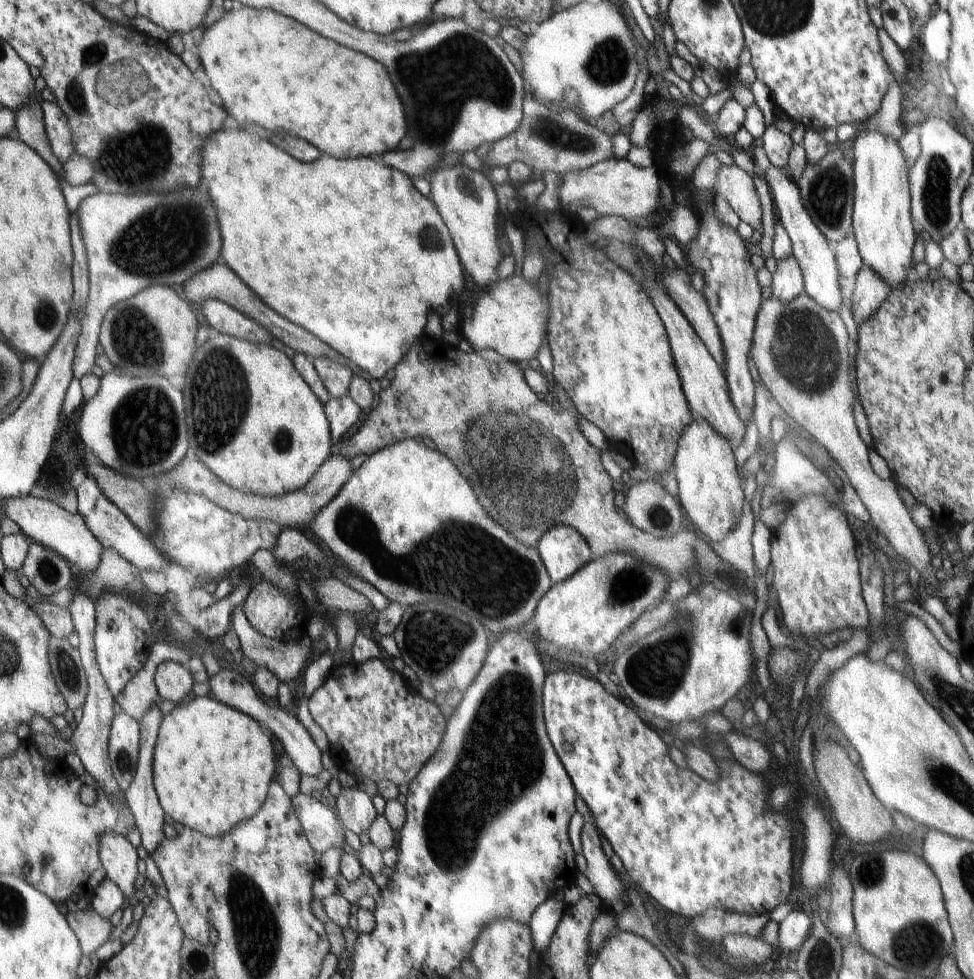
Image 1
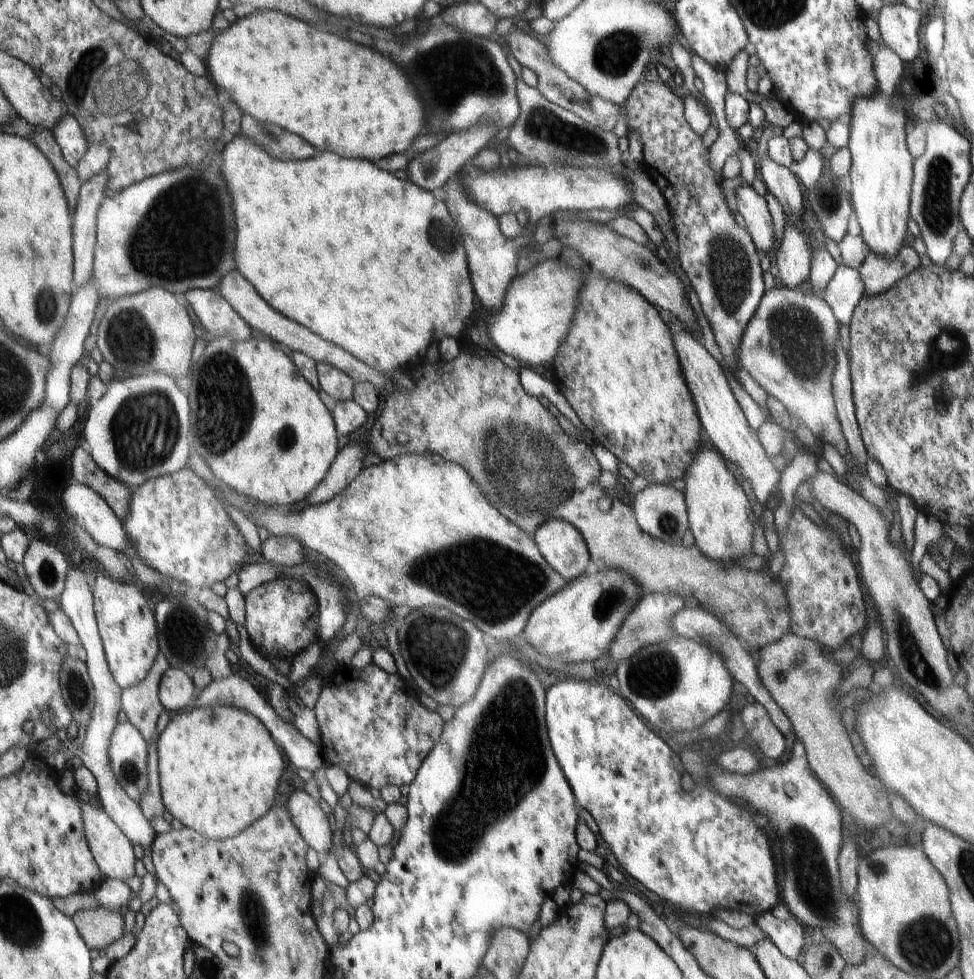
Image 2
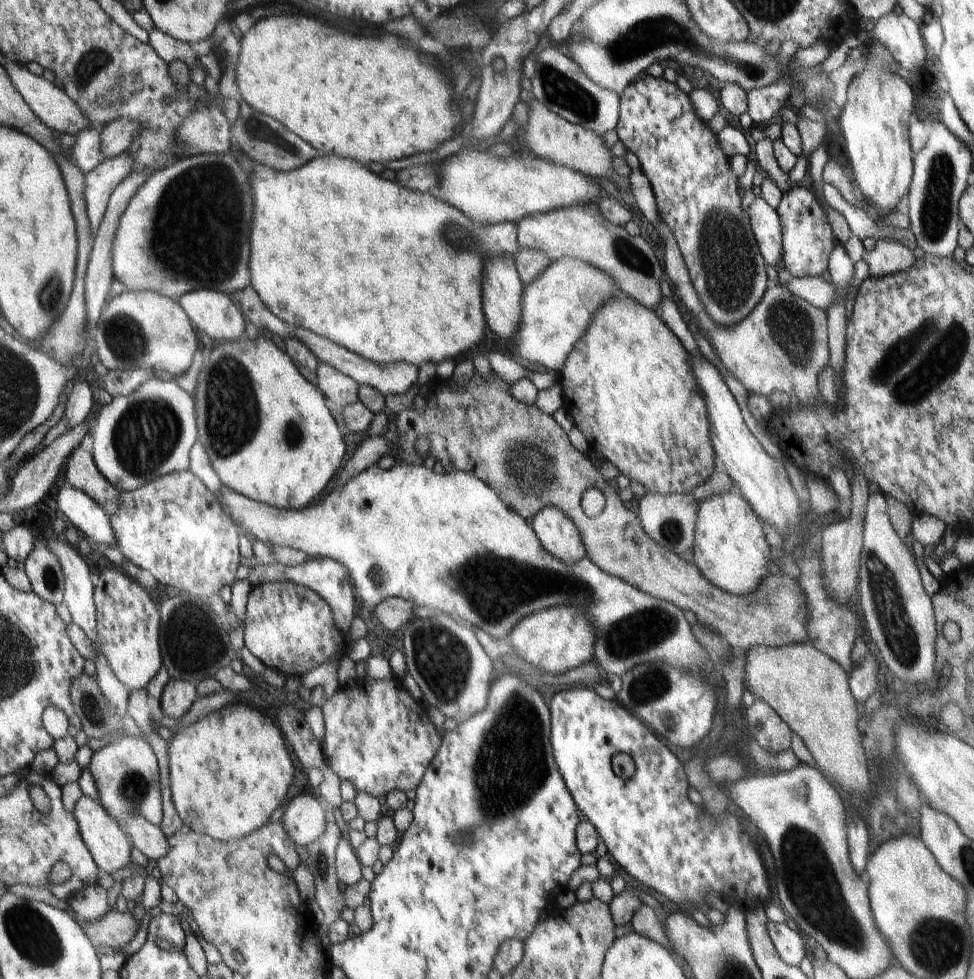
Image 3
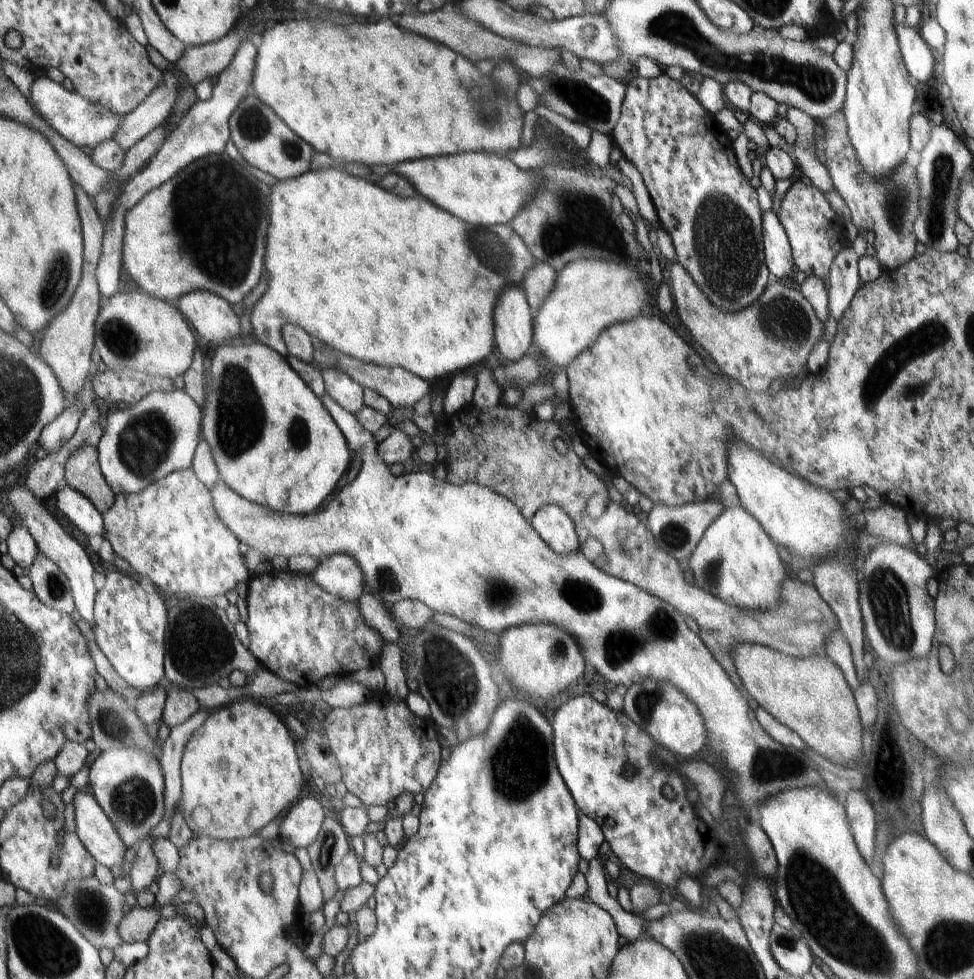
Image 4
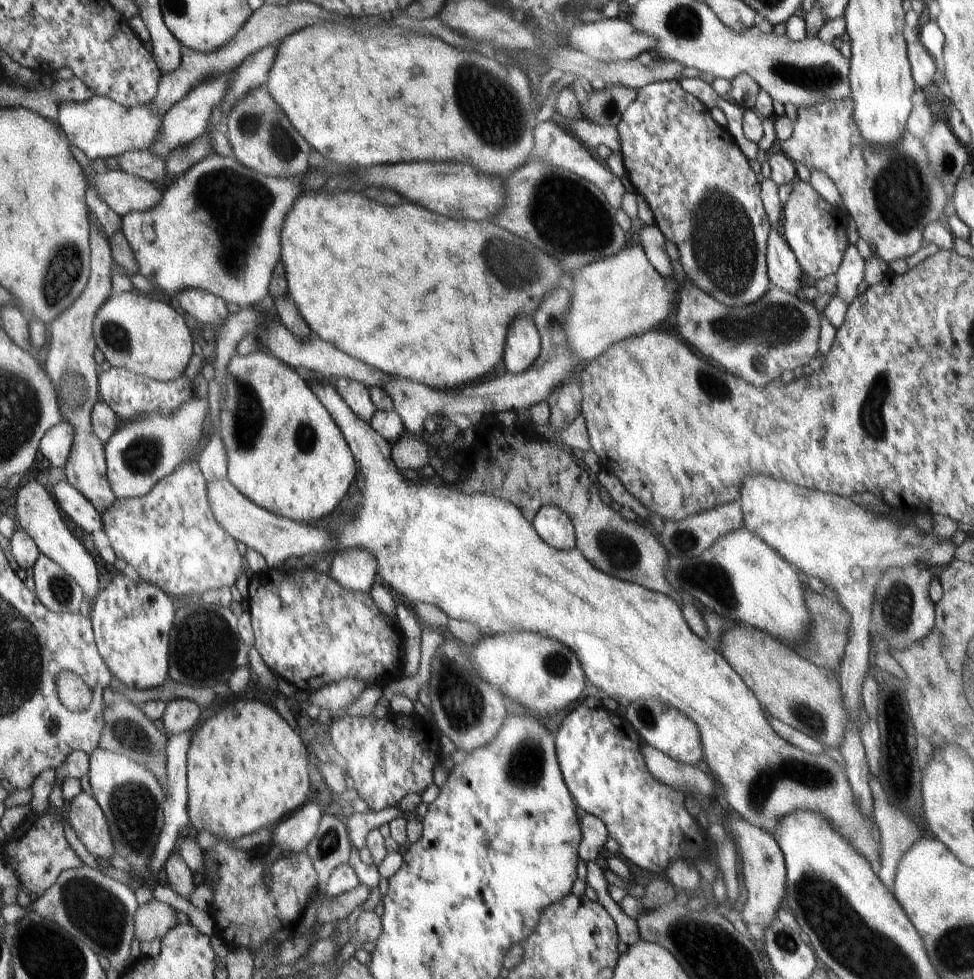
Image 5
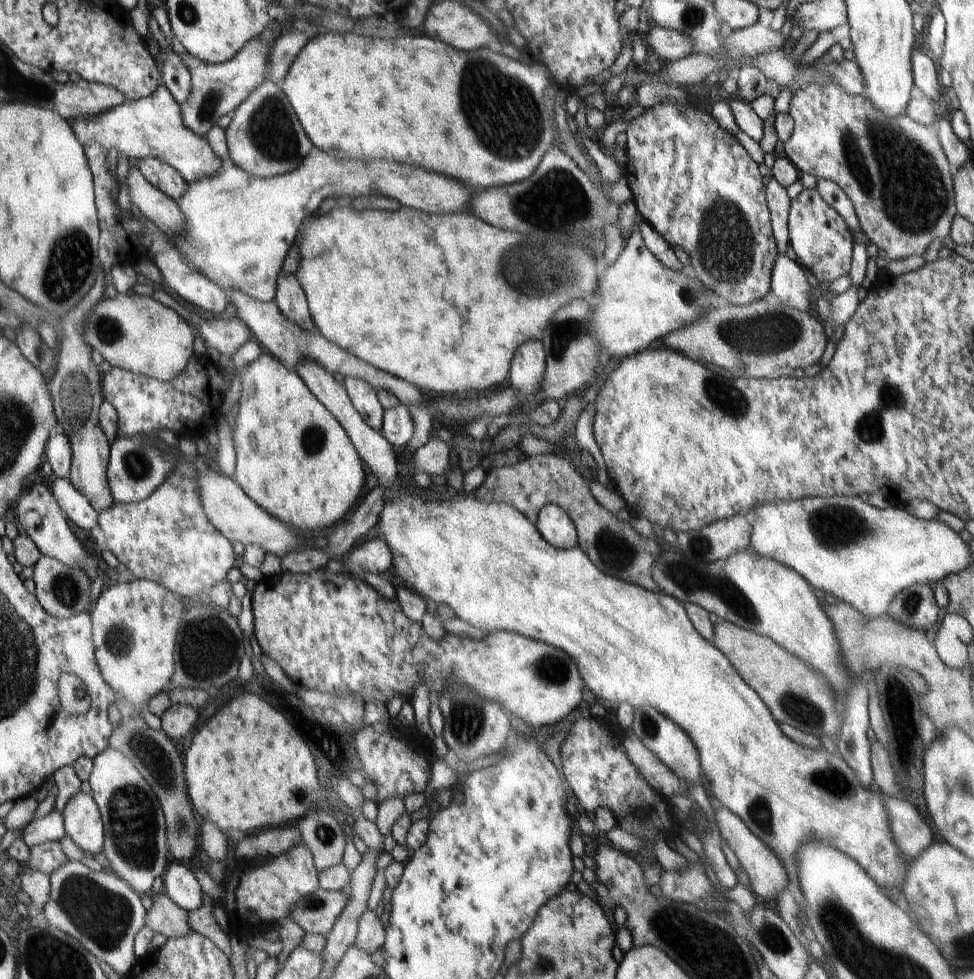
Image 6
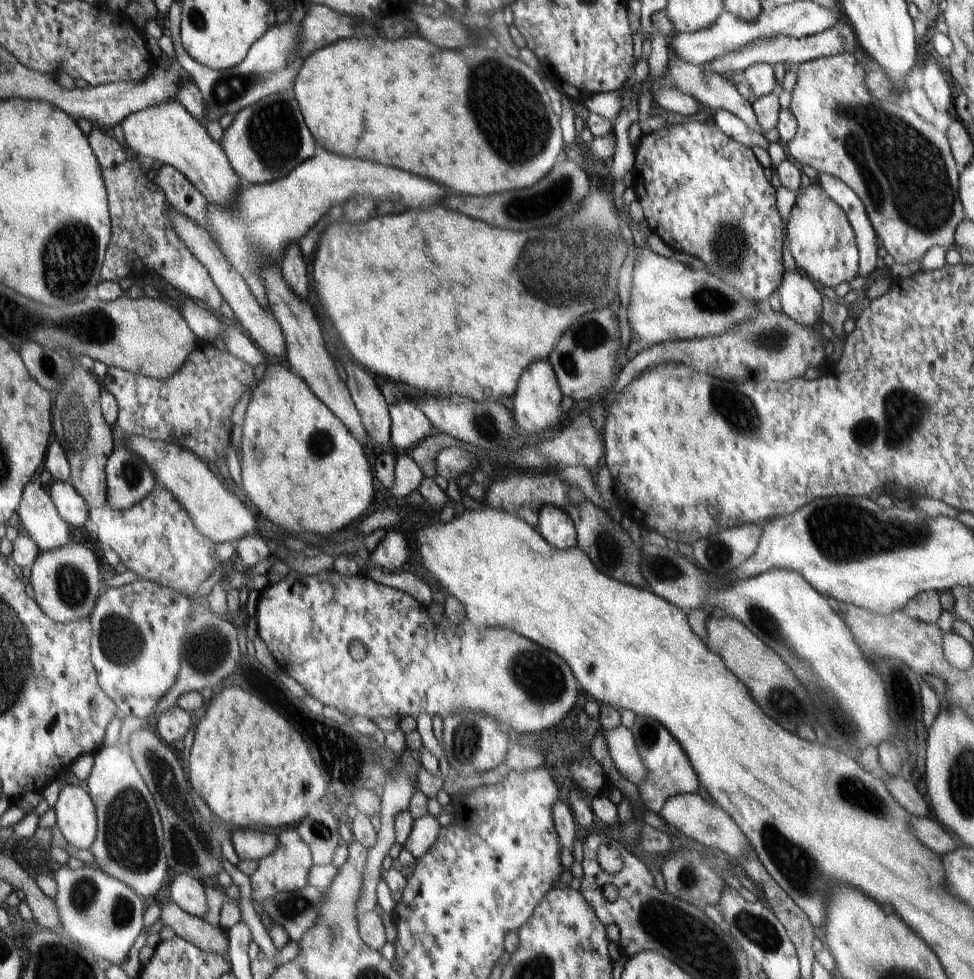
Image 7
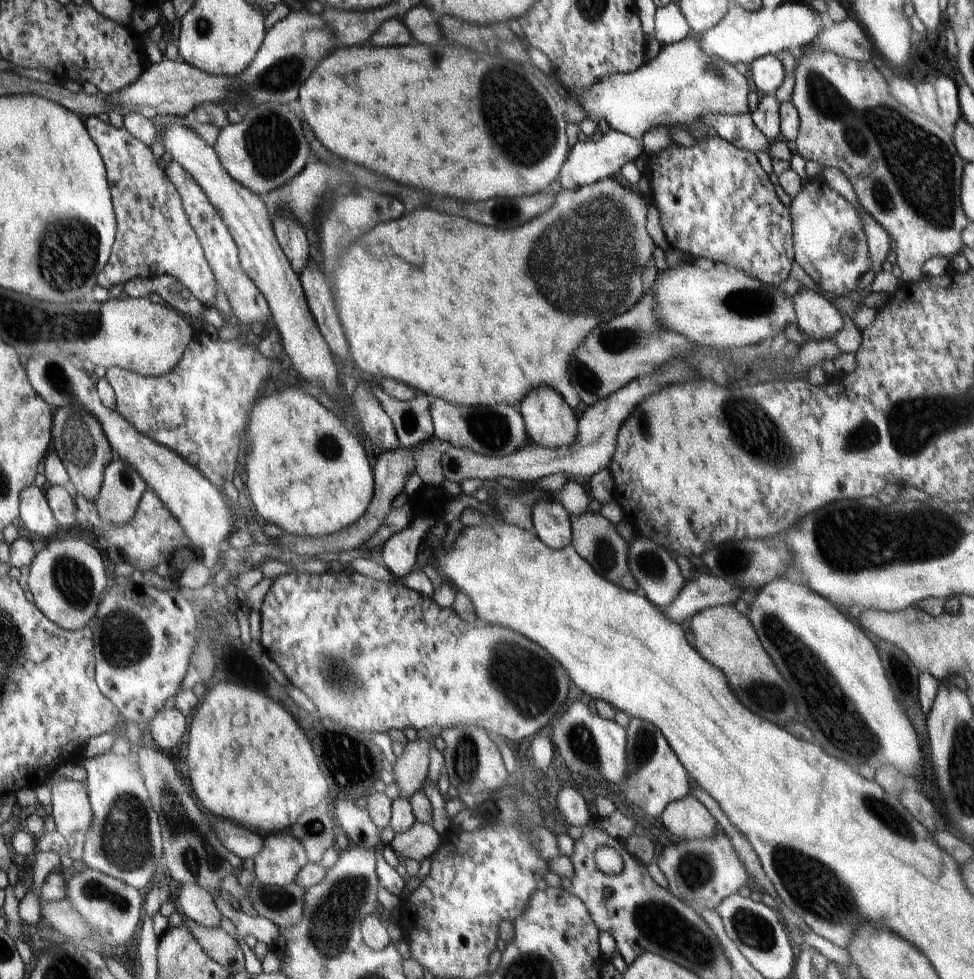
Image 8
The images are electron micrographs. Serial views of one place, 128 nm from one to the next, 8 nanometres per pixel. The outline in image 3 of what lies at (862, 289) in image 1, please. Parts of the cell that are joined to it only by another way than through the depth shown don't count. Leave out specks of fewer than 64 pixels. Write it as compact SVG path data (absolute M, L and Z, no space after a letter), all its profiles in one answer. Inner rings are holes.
M879 238L870 252L865 252L862 261L870 270L870 278L878 279L883 276L896 274L902 270L908 270L915 264L913 250L904 246L894 238Z

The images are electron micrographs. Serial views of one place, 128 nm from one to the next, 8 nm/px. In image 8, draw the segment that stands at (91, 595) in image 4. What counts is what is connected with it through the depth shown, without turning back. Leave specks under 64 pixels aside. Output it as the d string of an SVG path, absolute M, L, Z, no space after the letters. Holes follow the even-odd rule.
M35 484L19 493L19 520L41 538L32 541L35 553L45 548L51 538L59 537L58 530L62 530L56 526L56 519L46 502L44 492Z

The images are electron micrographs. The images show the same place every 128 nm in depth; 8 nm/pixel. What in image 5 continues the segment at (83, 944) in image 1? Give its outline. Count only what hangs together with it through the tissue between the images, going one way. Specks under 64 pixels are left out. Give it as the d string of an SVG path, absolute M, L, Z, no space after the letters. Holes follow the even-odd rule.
M154 898L148 904L139 906L134 915L134 940L142 943L164 938L176 924L175 910Z

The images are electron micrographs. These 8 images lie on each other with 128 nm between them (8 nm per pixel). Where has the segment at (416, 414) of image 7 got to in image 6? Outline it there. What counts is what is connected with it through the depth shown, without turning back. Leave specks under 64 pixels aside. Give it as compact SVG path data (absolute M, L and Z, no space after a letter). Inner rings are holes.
M406 405L384 410L384 426L381 435L392 446L404 446L414 436L414 422Z

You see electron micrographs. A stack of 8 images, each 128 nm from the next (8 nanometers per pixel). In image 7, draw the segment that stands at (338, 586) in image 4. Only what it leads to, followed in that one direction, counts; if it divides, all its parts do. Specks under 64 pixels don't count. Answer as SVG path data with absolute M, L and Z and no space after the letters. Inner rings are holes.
M387 531L376 549L369 554L369 562L383 571L398 572L408 561L408 542L402 532Z

